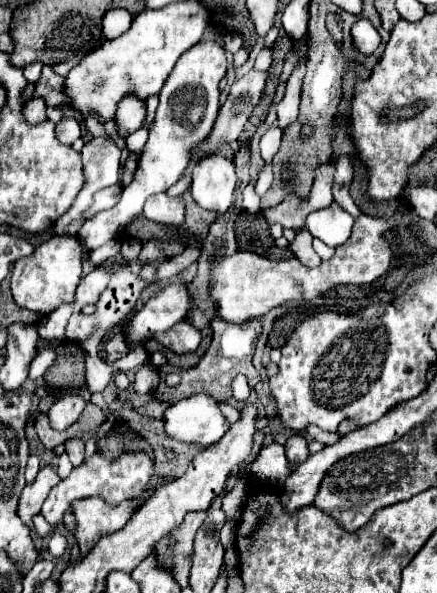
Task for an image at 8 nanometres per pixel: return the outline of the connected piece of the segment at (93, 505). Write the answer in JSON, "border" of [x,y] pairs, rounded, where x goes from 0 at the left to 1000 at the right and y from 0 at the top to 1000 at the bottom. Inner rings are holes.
{"border":[[[227,838],[167,845],[158,858],[172,872],[172,909],[190,936],[199,936],[231,906],[281,892],[309,855],[318,855],[309,845],[286,845],[263,855]]]}

